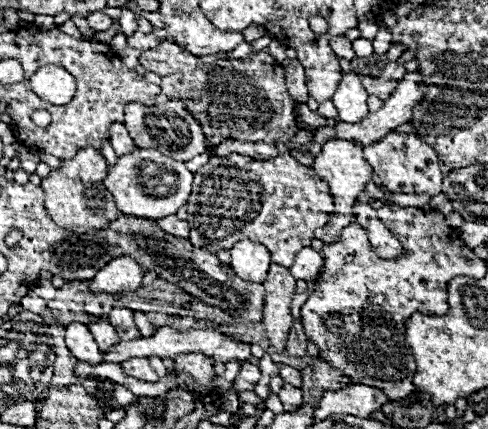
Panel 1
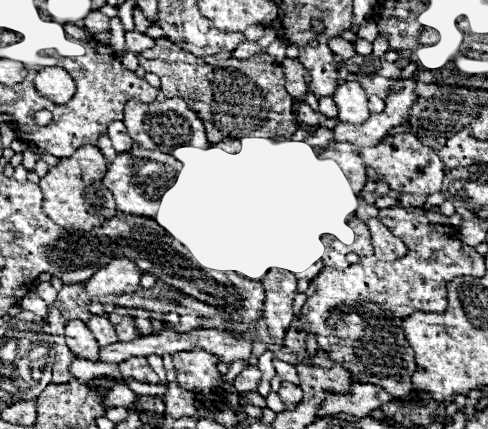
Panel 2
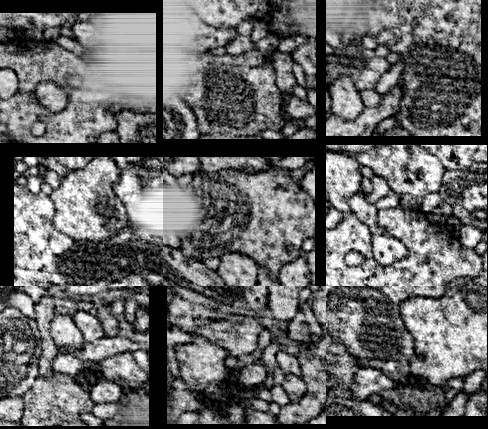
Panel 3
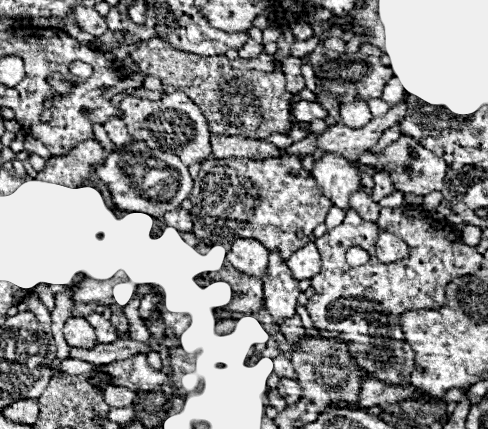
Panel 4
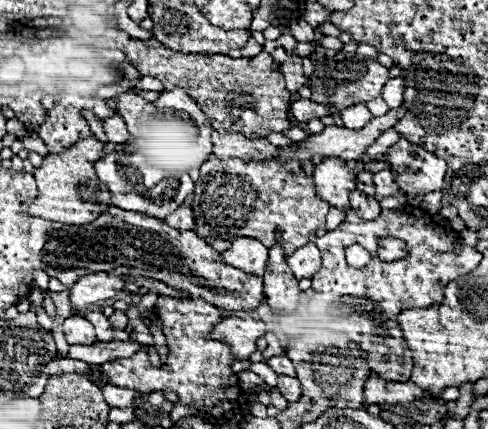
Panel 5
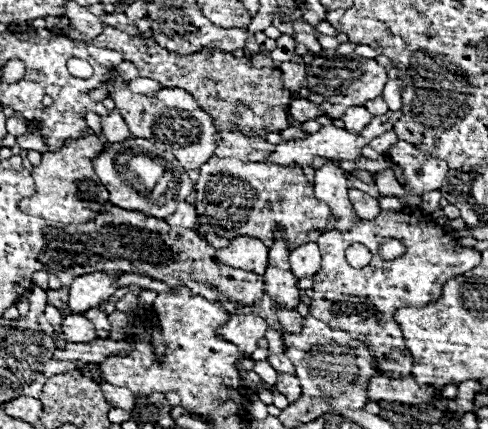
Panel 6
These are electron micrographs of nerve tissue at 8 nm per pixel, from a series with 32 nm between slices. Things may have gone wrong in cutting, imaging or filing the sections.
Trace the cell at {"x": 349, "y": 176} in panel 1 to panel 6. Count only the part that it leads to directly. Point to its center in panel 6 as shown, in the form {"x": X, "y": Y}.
{"x": 330, "y": 180}

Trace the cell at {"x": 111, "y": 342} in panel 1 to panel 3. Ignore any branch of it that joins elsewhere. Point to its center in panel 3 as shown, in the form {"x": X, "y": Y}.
{"x": 89, "y": 324}

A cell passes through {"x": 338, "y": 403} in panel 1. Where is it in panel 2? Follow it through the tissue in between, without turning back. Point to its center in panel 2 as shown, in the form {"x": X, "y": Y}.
{"x": 362, "y": 399}

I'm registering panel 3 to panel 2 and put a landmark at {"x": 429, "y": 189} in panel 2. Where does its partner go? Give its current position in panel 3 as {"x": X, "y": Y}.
{"x": 427, "y": 190}

